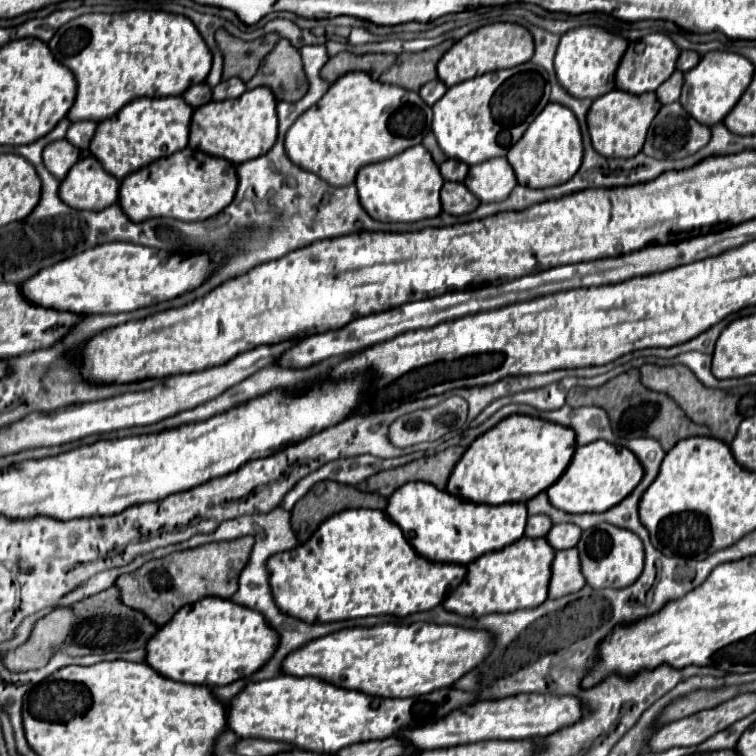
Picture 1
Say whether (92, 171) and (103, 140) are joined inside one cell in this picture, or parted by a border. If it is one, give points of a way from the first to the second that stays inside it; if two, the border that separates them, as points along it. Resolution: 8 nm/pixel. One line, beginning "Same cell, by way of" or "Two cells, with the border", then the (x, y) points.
Two cells, with the border (89, 155), (95, 156), (96, 160), (100, 161), (102, 168), (120, 181)

